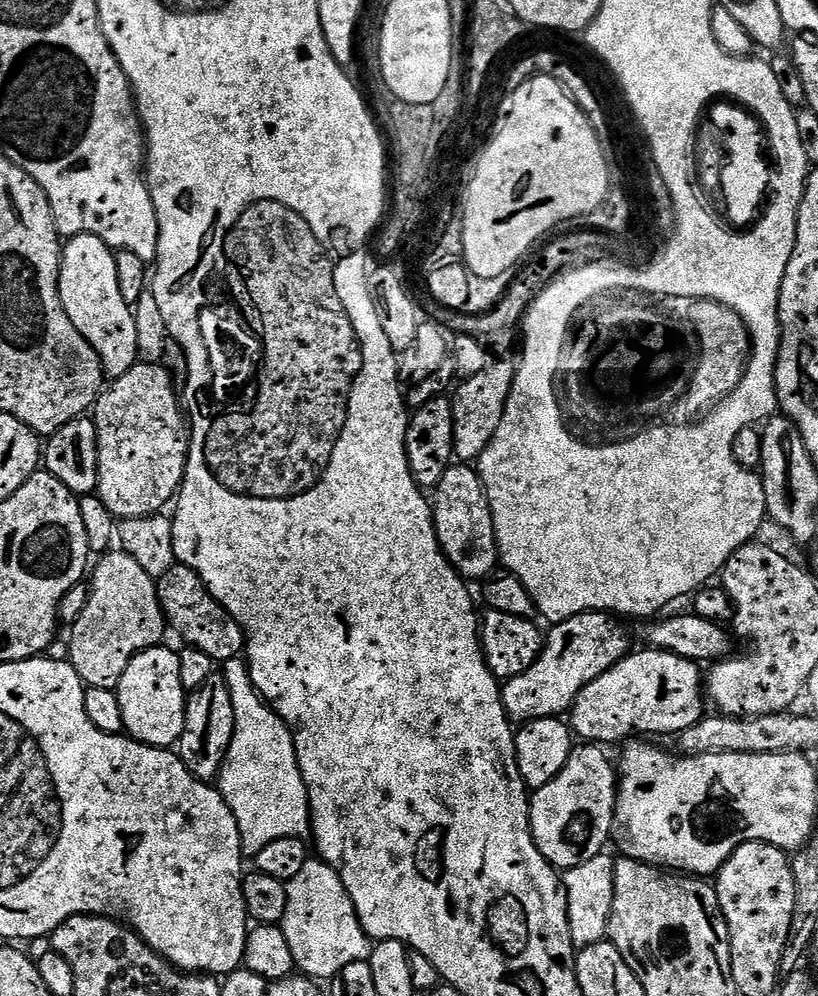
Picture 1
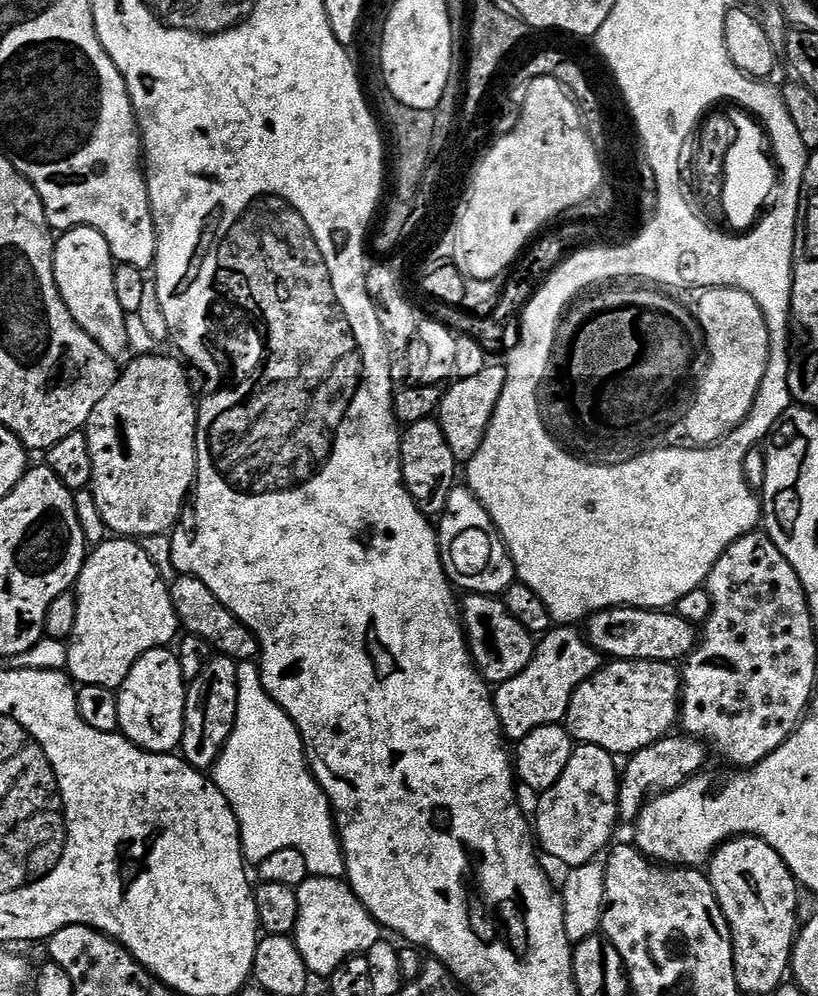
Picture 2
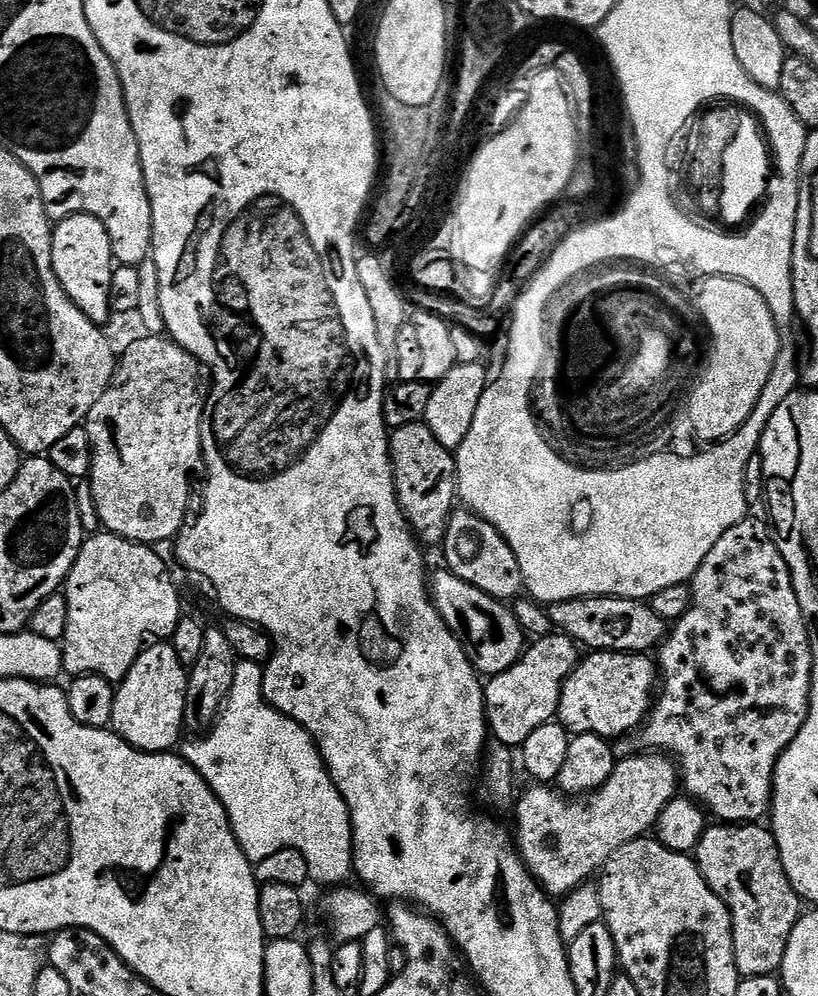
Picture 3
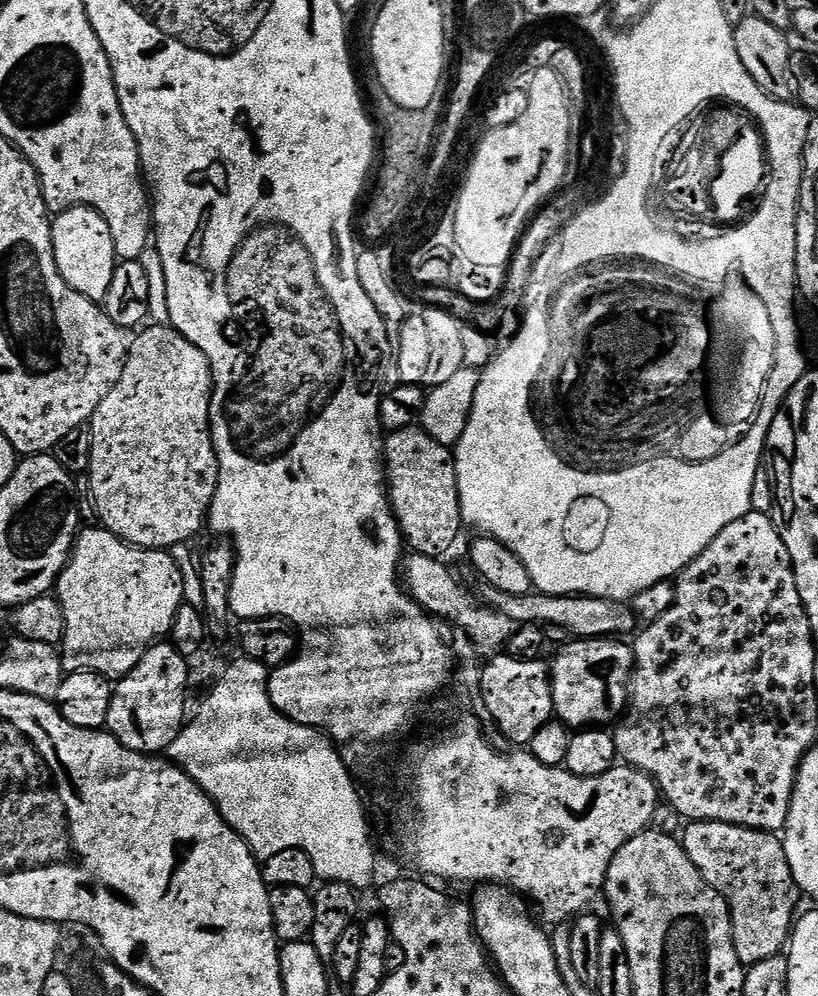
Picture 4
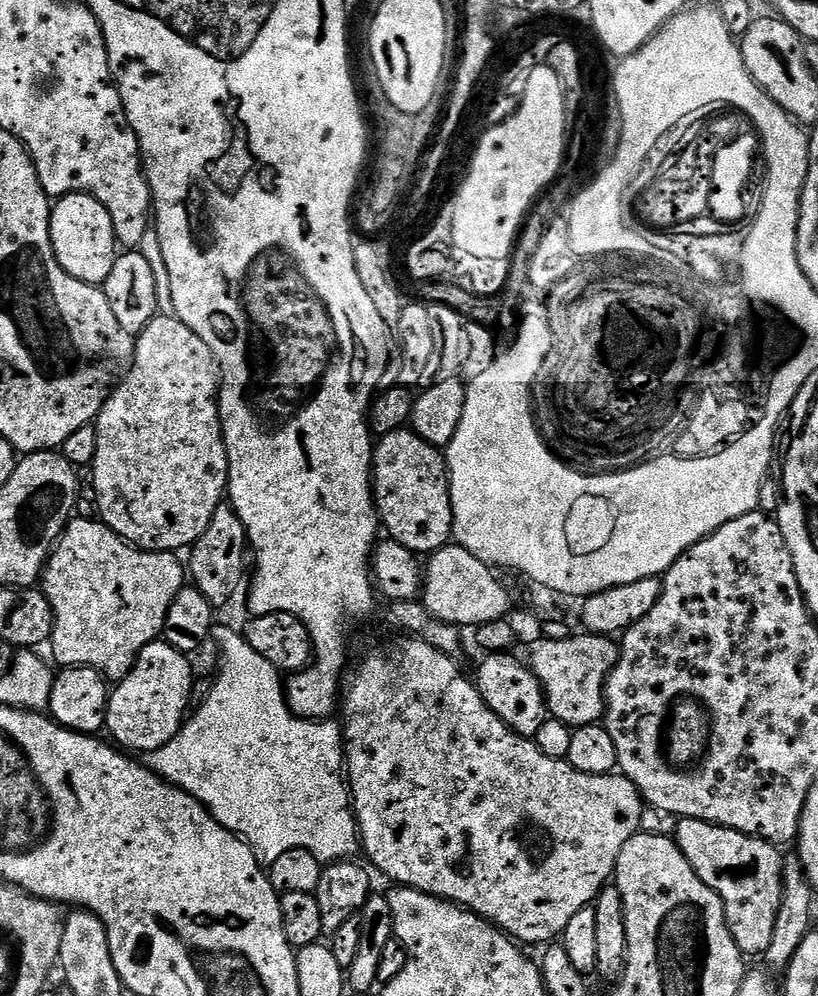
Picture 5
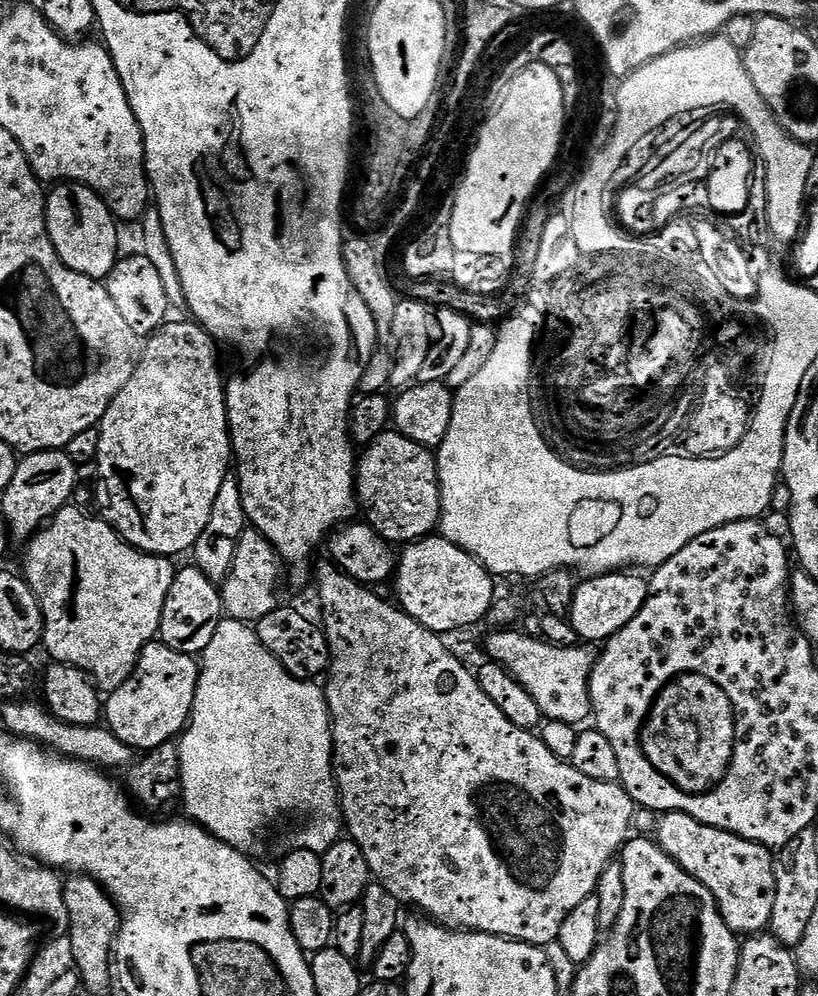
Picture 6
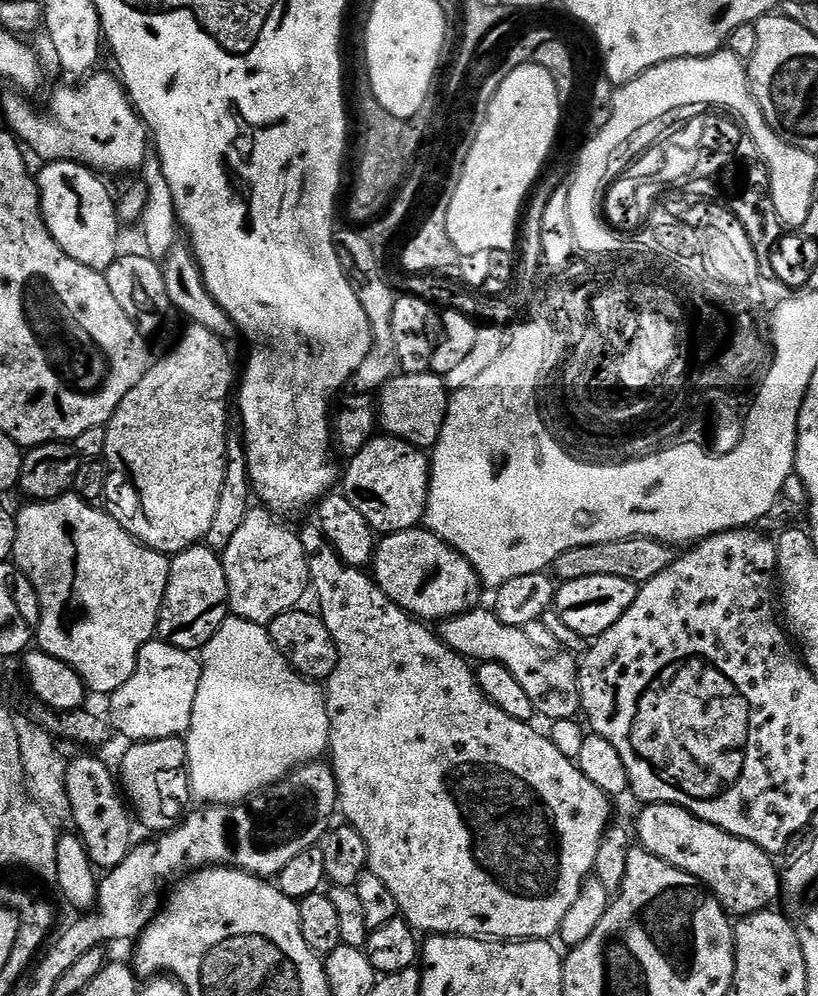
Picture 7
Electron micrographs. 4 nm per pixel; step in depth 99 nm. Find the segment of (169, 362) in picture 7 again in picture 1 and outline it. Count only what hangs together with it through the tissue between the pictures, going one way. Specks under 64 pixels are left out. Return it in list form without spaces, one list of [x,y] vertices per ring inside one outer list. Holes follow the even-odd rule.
[[[137,362],[126,374],[115,377],[105,387],[94,405],[100,479],[98,495],[112,515],[121,521],[163,513],[164,507],[173,503],[184,482],[184,471],[188,465],[190,424],[187,419],[184,421],[184,412],[180,409],[180,400],[176,397],[176,388],[172,384],[176,385],[174,377],[163,363]]]

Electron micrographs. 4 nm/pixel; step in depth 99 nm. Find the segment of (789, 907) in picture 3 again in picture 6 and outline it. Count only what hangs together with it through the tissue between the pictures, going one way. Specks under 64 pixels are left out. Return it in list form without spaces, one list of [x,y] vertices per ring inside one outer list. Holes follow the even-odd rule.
[[[666,812],[659,817],[659,820],[660,825],[654,833],[656,843],[663,852],[670,854],[670,858],[674,858],[674,862],[678,862],[678,866],[682,866],[682,870],[686,870],[695,880],[702,882],[706,890],[710,890],[728,929],[744,938],[763,933],[771,925],[774,914],[776,883],[772,865],[773,853],[763,844],[755,844],[753,840],[735,836],[733,832],[706,826],[685,812]]]

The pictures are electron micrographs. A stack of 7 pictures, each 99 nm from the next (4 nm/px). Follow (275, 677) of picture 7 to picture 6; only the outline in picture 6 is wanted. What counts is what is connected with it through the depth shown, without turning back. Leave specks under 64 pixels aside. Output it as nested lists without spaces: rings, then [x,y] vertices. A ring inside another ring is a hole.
[[[225,618],[220,621],[210,646],[199,661],[200,685],[190,723],[179,737],[179,785],[182,803],[189,808],[191,819],[226,842],[231,848],[256,858],[263,850],[263,828],[279,816],[297,812],[308,816],[308,828],[296,836],[295,843],[318,853],[341,839],[342,813],[340,794],[332,766],[332,719],[328,700],[319,683],[294,678],[266,646],[256,637],[255,627]]]

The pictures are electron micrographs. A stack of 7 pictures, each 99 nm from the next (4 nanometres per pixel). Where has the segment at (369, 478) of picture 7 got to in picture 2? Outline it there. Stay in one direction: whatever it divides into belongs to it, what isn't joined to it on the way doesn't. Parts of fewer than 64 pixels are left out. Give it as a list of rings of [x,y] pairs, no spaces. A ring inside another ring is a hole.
[[[439,419],[414,422],[403,429],[400,437],[400,461],[404,485],[408,487],[416,505],[424,511],[425,516],[439,517],[446,506],[446,498],[450,498],[450,490],[458,484],[458,461],[454,458],[454,450],[450,450],[450,442],[446,442],[446,434],[442,432]]]

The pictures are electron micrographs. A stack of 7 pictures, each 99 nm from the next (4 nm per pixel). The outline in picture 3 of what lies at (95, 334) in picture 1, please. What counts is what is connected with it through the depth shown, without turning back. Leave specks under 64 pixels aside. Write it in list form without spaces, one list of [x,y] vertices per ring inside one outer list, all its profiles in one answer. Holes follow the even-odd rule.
[[[68,216],[52,229],[52,265],[54,274],[66,294],[90,318],[101,326],[114,316],[110,306],[110,282],[114,257],[110,234],[93,216]]]

